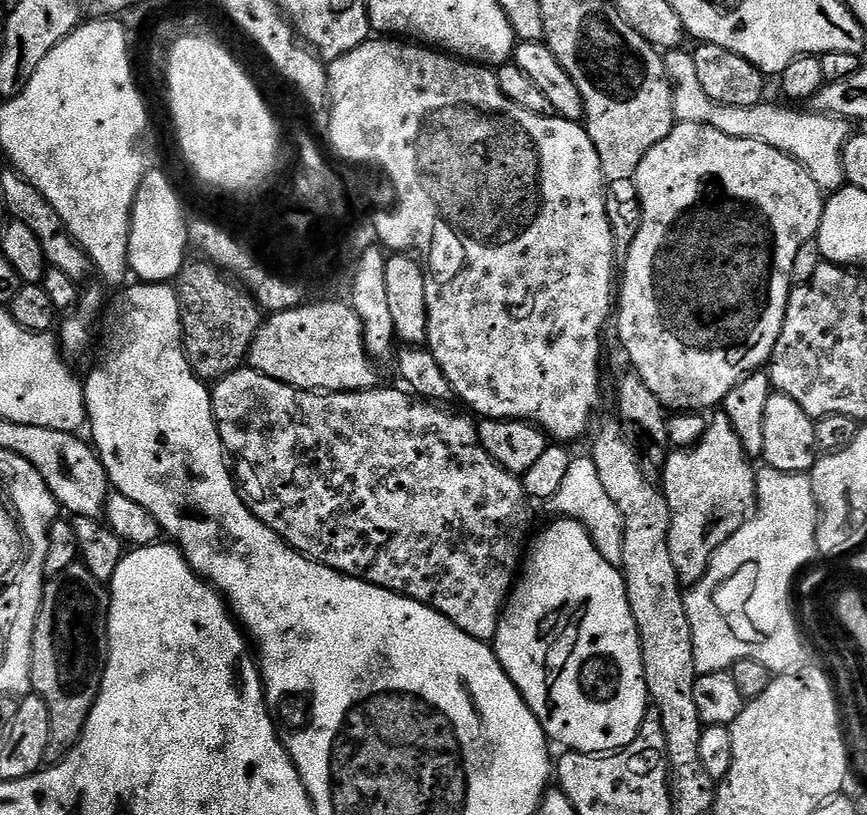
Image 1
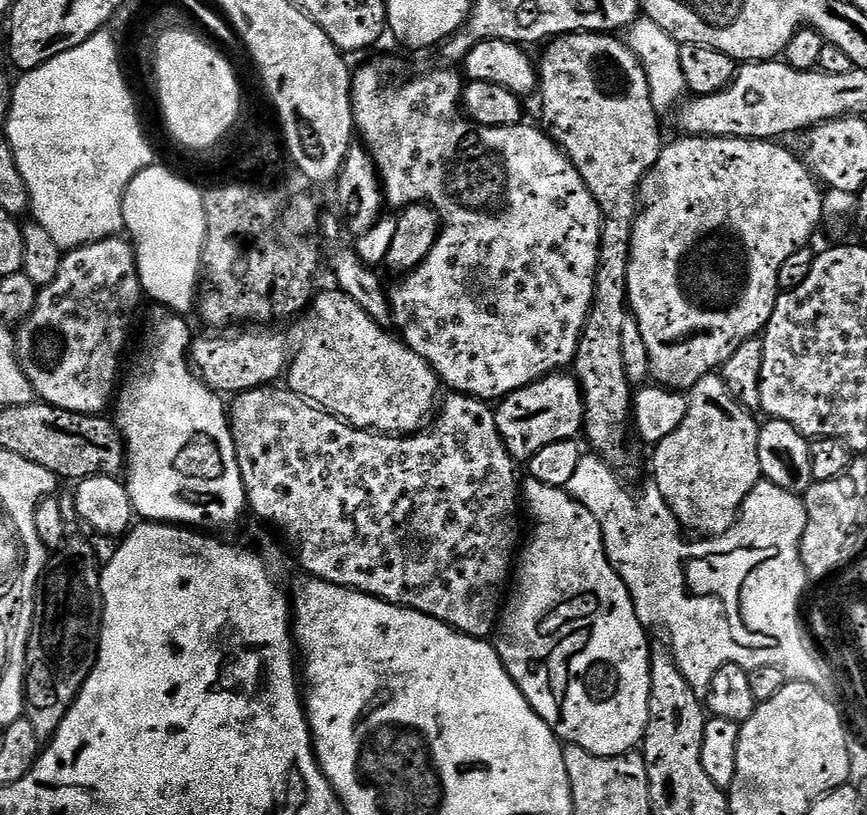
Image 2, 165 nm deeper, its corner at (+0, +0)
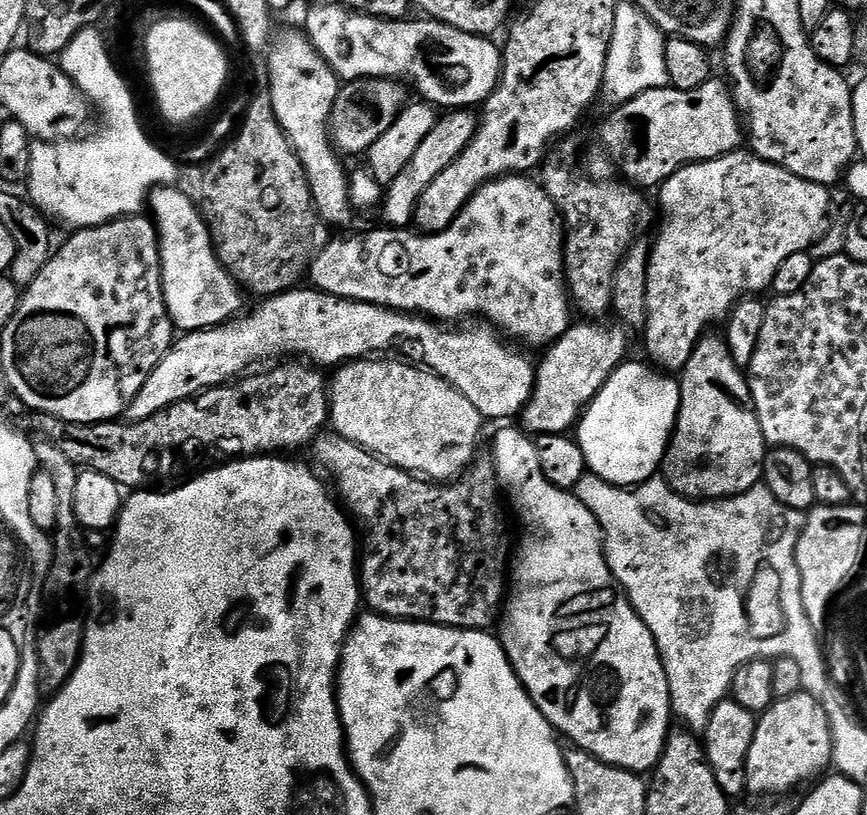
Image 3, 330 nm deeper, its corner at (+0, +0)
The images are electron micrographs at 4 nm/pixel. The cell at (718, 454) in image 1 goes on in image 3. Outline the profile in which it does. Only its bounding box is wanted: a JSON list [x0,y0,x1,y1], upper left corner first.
[662,334,766,500]

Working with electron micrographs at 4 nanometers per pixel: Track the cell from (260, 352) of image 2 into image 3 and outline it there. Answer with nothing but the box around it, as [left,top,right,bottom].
[126,286,537,422]

